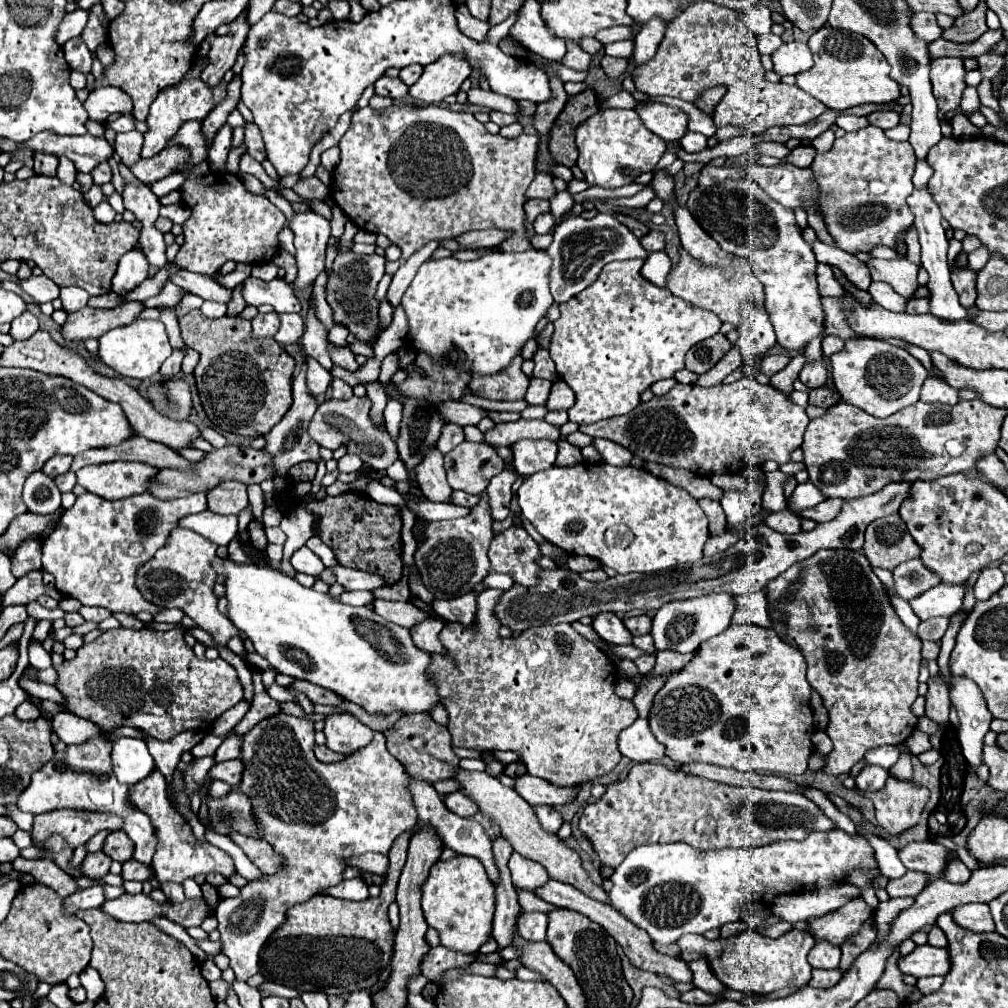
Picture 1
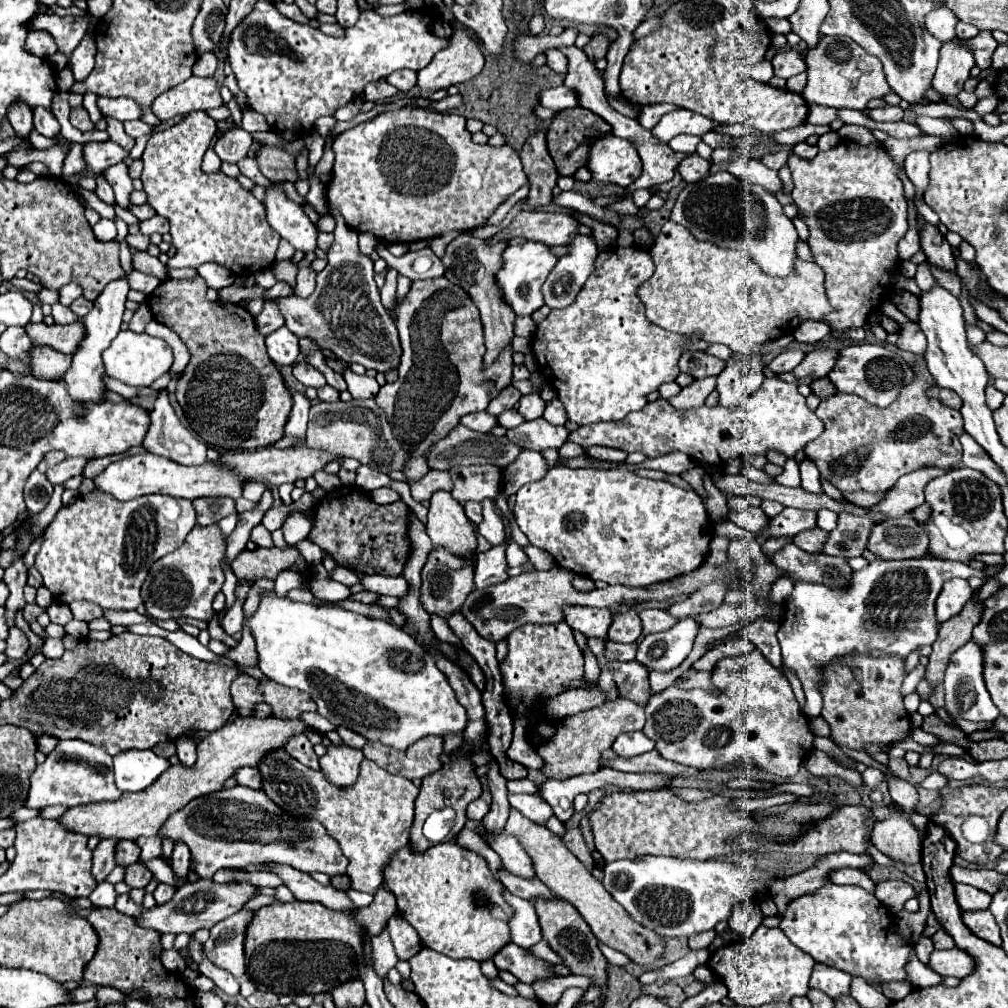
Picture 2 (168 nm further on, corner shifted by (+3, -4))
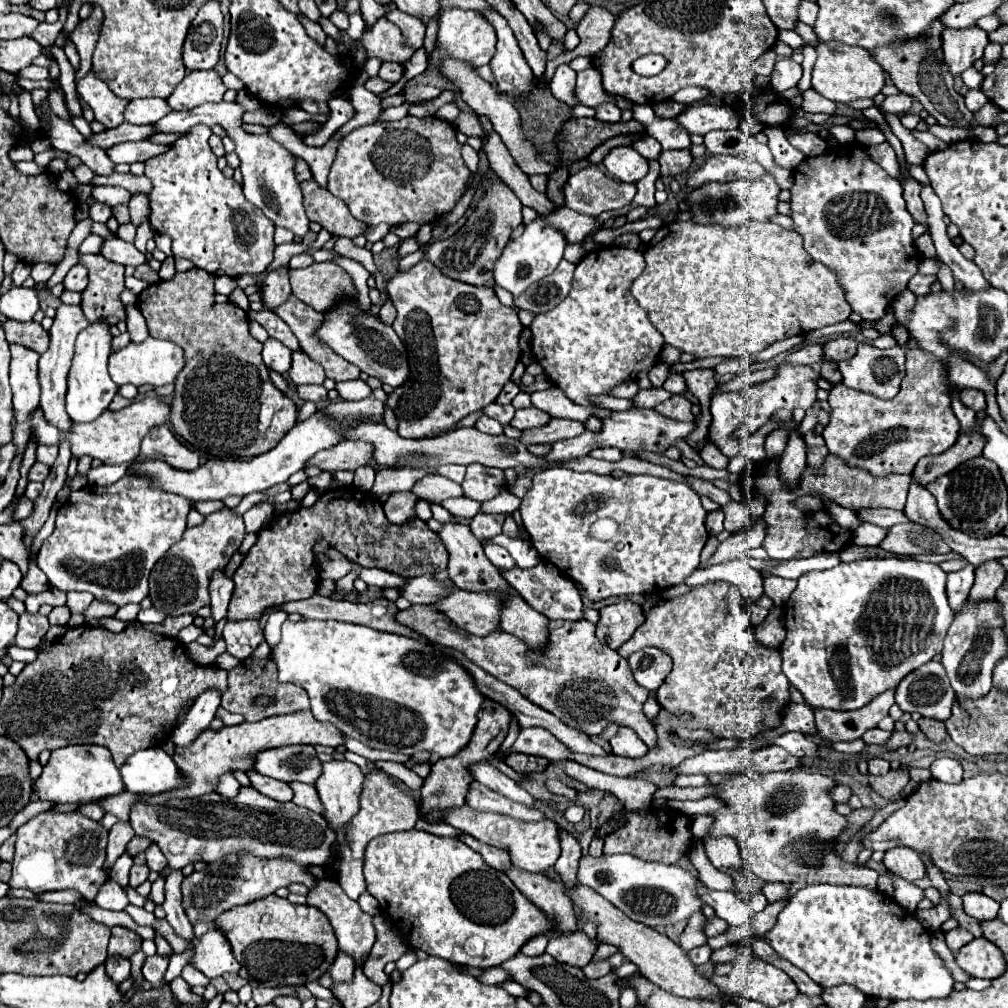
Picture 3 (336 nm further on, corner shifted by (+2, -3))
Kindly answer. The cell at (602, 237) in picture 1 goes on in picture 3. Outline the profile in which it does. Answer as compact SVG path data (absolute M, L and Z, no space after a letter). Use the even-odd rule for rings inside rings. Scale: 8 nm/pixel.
M562 260L556 272L552 272L552 276L546 276L544 280L532 284L524 296L516 298L516 306L520 310L530 310L534 314L556 308L572 290L574 270L576 264Z

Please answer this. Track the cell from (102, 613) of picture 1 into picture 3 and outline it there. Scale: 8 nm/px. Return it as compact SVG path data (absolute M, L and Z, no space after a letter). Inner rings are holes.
M70 592L68 594L66 606L72 612L72 618L68 622L70 628L76 628L76 626L82 626L84 624L84 612L88 610L88 606L90 606L92 600L94 600L94 596L90 592Z

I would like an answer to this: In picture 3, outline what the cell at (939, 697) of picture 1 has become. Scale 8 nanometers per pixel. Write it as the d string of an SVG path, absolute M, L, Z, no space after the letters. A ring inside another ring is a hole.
M996 560L984 562L980 568L976 568L976 582L970 590L968 600L972 604L992 600L996 596L996 590L1002 586L1004 580L1006 580L1006 570Z

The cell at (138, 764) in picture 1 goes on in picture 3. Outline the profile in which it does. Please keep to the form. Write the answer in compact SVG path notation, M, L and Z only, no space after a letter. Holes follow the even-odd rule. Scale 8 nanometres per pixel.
M162 748L134 752L120 766L120 774L126 790L136 794L160 794L186 784L178 776L178 766Z

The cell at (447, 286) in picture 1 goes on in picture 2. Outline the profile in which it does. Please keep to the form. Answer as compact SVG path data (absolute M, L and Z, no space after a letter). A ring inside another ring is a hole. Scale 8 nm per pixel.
M525 241L521 245L509 245L503 253L503 269L497 273L497 283L503 289L505 301L513 307L517 315L531 315L543 305L541 285L545 283L551 269L557 265L557 257L551 253L549 245L541 241Z

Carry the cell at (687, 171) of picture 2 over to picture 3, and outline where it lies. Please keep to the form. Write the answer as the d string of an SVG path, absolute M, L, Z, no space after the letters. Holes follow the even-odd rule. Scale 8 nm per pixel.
M664 150L658 162L664 176L676 176L686 174L692 168L694 156L690 150Z

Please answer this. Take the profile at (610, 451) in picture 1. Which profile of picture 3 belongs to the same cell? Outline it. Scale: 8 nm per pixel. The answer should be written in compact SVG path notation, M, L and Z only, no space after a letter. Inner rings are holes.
M596 448L590 454L594 458L602 458L602 460L620 460L624 456L624 452L618 448Z

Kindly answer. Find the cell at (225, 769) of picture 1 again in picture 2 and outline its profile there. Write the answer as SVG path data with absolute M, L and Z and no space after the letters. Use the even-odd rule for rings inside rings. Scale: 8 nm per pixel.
M245 767L245 769L239 769L235 773L235 779L239 781L239 785L245 785L245 787L251 787L251 789L261 789L261 773L259 769L255 767Z

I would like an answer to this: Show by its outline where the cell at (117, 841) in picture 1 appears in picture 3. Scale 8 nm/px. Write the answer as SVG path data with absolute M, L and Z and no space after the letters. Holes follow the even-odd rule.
M134 836L134 838L128 842L126 852L128 852L130 856L136 856L136 854L144 852L144 850L146 850L150 844L152 844L152 842L150 842L148 838L144 838L144 836Z

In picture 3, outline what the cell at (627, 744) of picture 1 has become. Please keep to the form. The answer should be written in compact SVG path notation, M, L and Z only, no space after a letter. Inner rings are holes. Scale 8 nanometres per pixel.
M620 728L620 734L610 740L612 754L626 756L626 758L640 758L648 752L648 746L638 738L632 728Z

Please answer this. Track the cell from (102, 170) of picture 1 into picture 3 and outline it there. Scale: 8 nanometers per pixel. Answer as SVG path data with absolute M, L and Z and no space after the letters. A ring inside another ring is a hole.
M96 202L94 206L90 206L90 218L94 222L106 222L110 216L112 216L112 208L108 204Z

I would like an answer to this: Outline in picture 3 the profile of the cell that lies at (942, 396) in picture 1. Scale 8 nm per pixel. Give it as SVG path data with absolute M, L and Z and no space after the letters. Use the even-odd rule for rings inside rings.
M960 390L960 400L964 406L972 408L974 412L980 412L986 408L986 398L984 398L984 392L980 390Z

